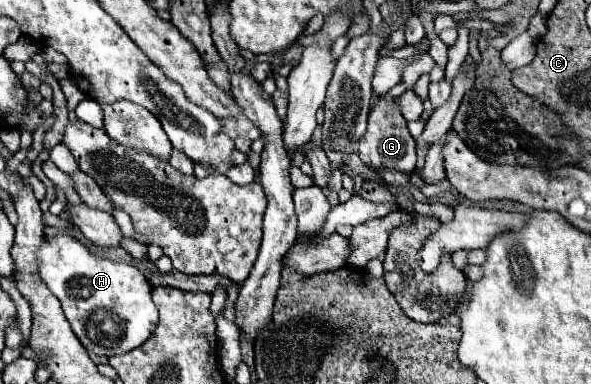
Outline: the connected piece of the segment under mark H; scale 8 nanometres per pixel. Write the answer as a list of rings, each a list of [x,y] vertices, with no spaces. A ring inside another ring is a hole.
[[[70,235],[44,237],[38,251],[42,281],[60,299],[66,319],[80,343],[94,355],[112,357],[140,347],[158,325],[148,279],[128,263],[118,263],[92,253]]]

